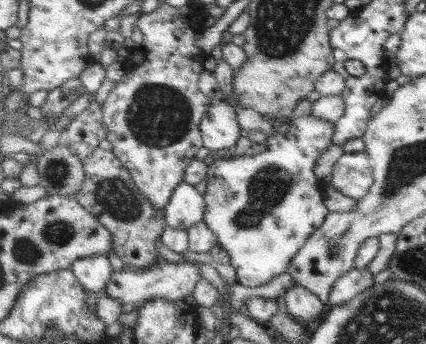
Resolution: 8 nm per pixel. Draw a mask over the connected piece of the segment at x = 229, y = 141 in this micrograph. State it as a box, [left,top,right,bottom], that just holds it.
[199,100,240,150]

